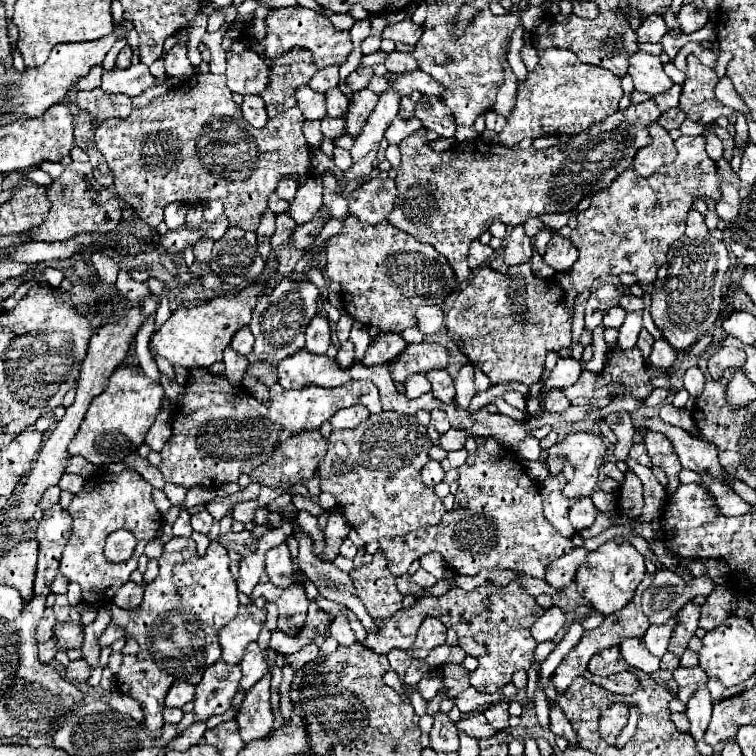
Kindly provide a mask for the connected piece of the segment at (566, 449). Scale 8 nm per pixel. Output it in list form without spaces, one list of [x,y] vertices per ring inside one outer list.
[[[574,432],[550,450],[554,450],[554,458],[568,458],[574,466],[574,478],[564,486],[562,494],[570,500],[590,496],[598,482],[598,470],[604,464],[606,446],[602,438],[592,432]]]

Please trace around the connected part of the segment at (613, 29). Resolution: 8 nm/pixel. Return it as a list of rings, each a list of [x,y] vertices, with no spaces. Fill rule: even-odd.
[[[614,10],[600,12],[594,20],[578,18],[574,14],[570,16],[556,14],[556,16],[544,16],[542,24],[534,30],[534,48],[536,52],[548,50],[548,48],[566,48],[566,50],[572,50],[582,62],[612,70],[616,76],[624,78],[630,56],[638,52],[638,40],[630,22]]]

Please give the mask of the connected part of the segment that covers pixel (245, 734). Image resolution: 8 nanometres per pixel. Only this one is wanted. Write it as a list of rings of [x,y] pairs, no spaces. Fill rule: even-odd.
[[[266,674],[246,692],[246,698],[238,708],[236,722],[240,726],[244,744],[250,744],[256,738],[264,738],[272,732],[274,716],[270,708],[270,674]]]

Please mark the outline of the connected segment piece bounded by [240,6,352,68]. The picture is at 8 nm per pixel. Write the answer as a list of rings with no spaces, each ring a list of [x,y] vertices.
[[[302,6],[272,10],[272,12],[266,16],[266,36],[264,36],[260,42],[256,42],[256,40],[252,38],[252,28],[254,28],[254,18],[248,20],[248,22],[242,26],[240,34],[242,34],[242,38],[248,42],[248,48],[254,50],[264,62],[278,60],[278,58],[284,56],[290,48],[302,46],[302,48],[308,48],[308,50],[312,52],[312,58],[314,58],[316,68],[334,66],[334,64],[336,64],[336,66],[342,66],[342,64],[346,62],[348,54],[352,52],[350,32],[336,30],[326,16],[322,16],[320,12],[302,8]]]

